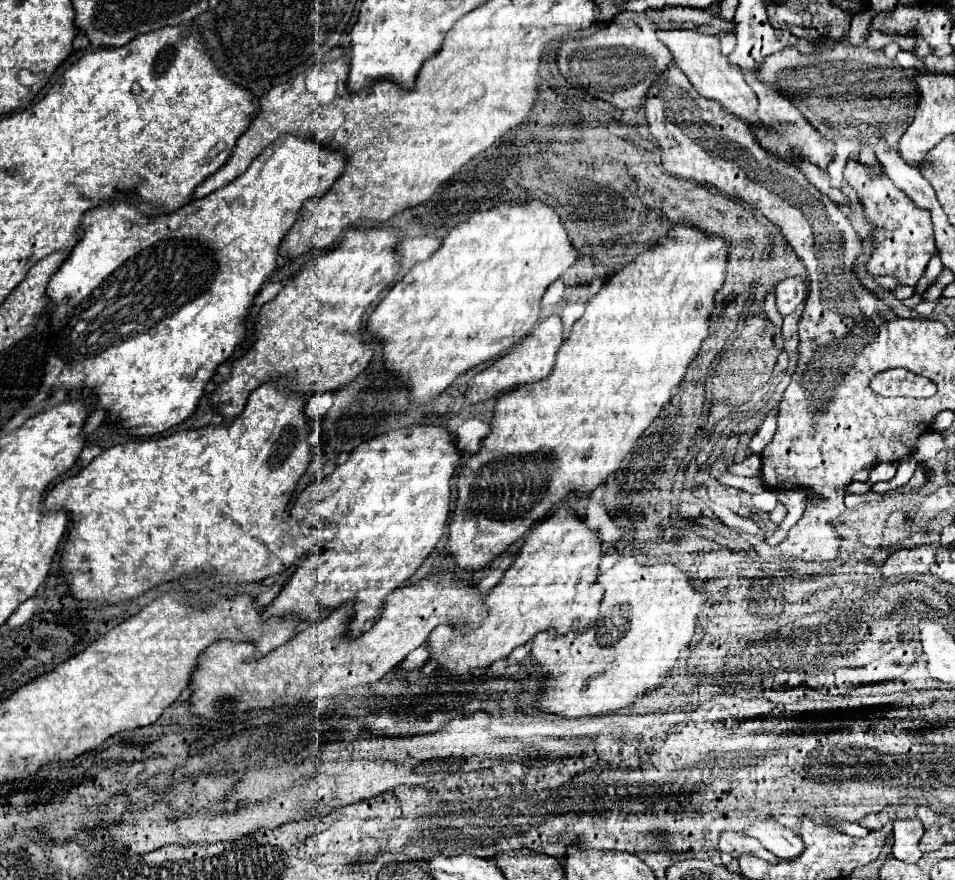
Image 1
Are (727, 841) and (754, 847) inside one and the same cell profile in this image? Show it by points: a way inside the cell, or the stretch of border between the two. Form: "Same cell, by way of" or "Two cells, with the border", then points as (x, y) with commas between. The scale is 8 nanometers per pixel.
Same cell, by way of (741, 841)

